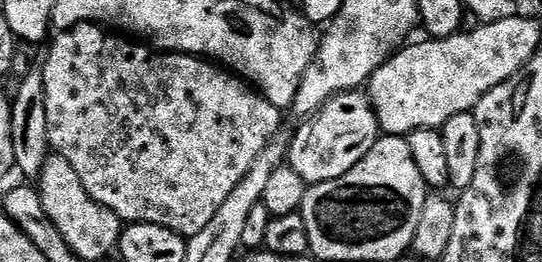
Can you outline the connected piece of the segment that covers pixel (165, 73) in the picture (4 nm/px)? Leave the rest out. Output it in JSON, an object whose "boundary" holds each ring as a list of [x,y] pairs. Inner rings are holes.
{"boundary":[[[82,22],[71,30],[56,33],[50,39],[51,51],[47,54],[47,60],[42,61],[41,64],[44,72],[48,144],[54,153],[65,156],[65,160],[69,160],[69,165],[73,168],[73,172],[77,172],[77,177],[85,187],[85,192],[89,192],[91,199],[109,208],[109,212],[116,214],[124,224],[133,222],[157,224],[161,228],[171,230],[174,234],[182,234],[186,239],[192,238],[197,236],[197,232],[201,232],[201,228],[205,228],[205,224],[209,224],[209,220],[213,220],[214,214],[221,209],[221,204],[225,204],[229,192],[233,192],[233,188],[241,184],[241,176],[249,172],[253,160],[257,160],[257,156],[261,156],[267,144],[280,133],[281,111],[273,104],[269,104],[269,100],[264,98],[258,89],[248,85],[244,79],[202,57],[194,54],[160,52],[150,45],[140,44],[138,41],[130,42],[130,40],[135,41],[94,22]]]}

